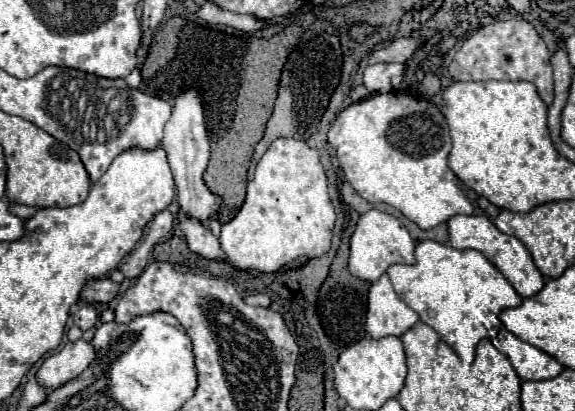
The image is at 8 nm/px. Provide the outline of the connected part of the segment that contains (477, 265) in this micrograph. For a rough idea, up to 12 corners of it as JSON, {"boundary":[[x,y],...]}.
{"boundary":[[417,242],[397,296],[467,366],[521,304],[481,252]]}

